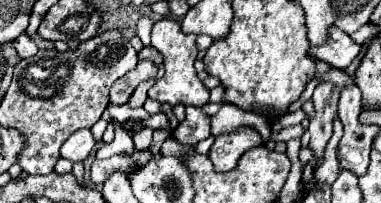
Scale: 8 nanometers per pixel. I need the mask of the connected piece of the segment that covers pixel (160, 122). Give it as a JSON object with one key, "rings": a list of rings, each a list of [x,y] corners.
{"rings":[[[150,115],[150,117],[146,117],[146,119],[140,119],[140,123],[142,123],[142,125],[146,125],[146,127],[152,127],[152,129],[164,127],[166,131],[170,131],[166,115]]]}

